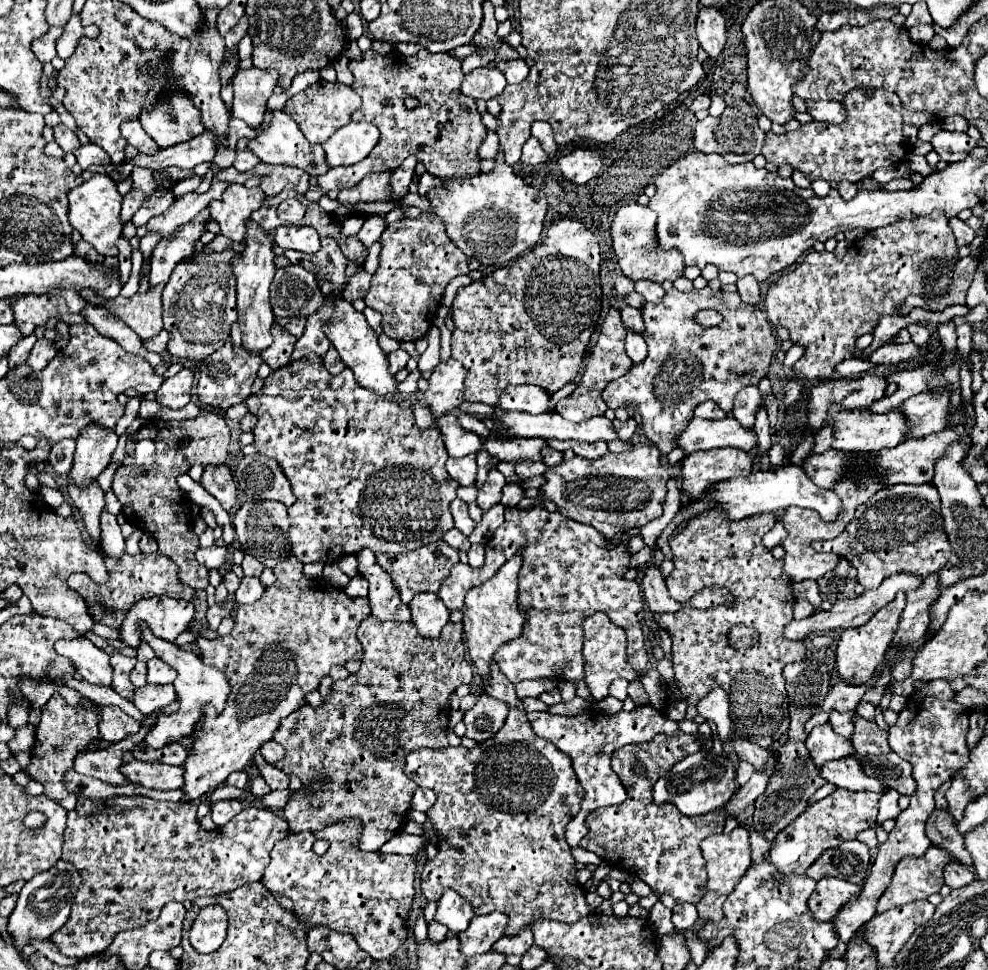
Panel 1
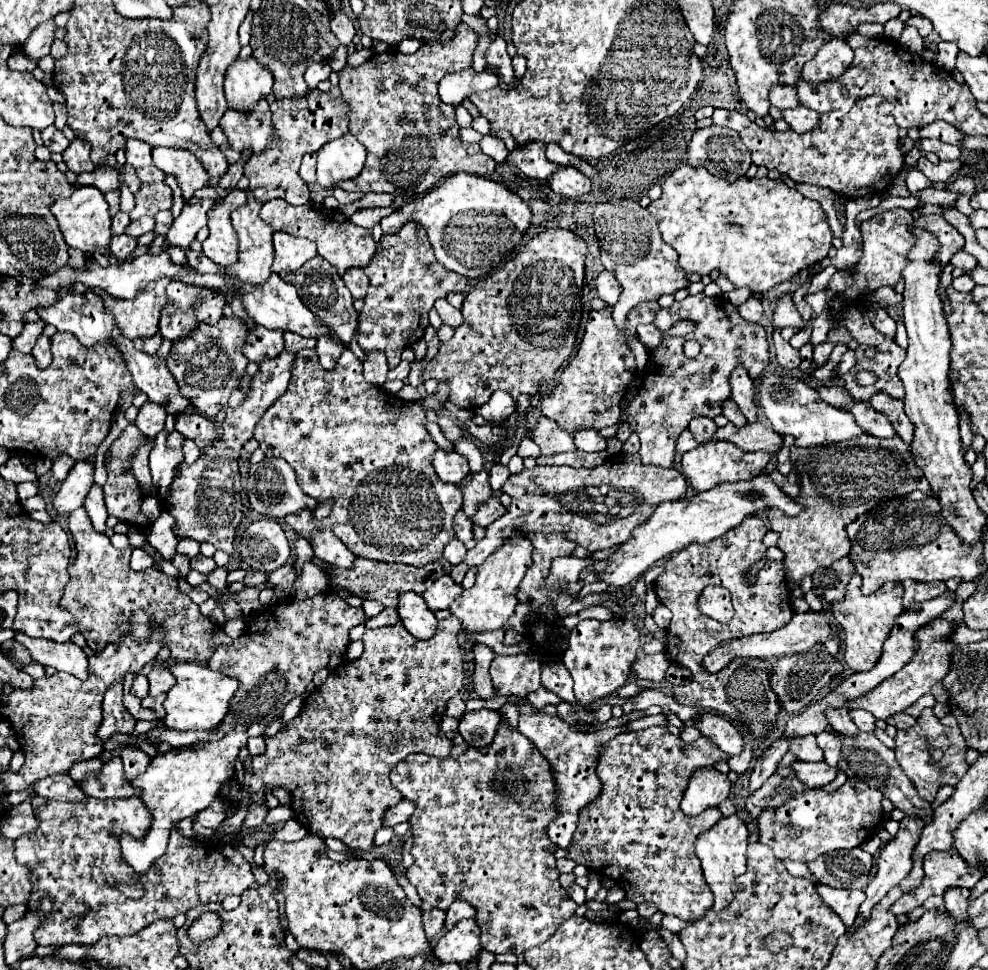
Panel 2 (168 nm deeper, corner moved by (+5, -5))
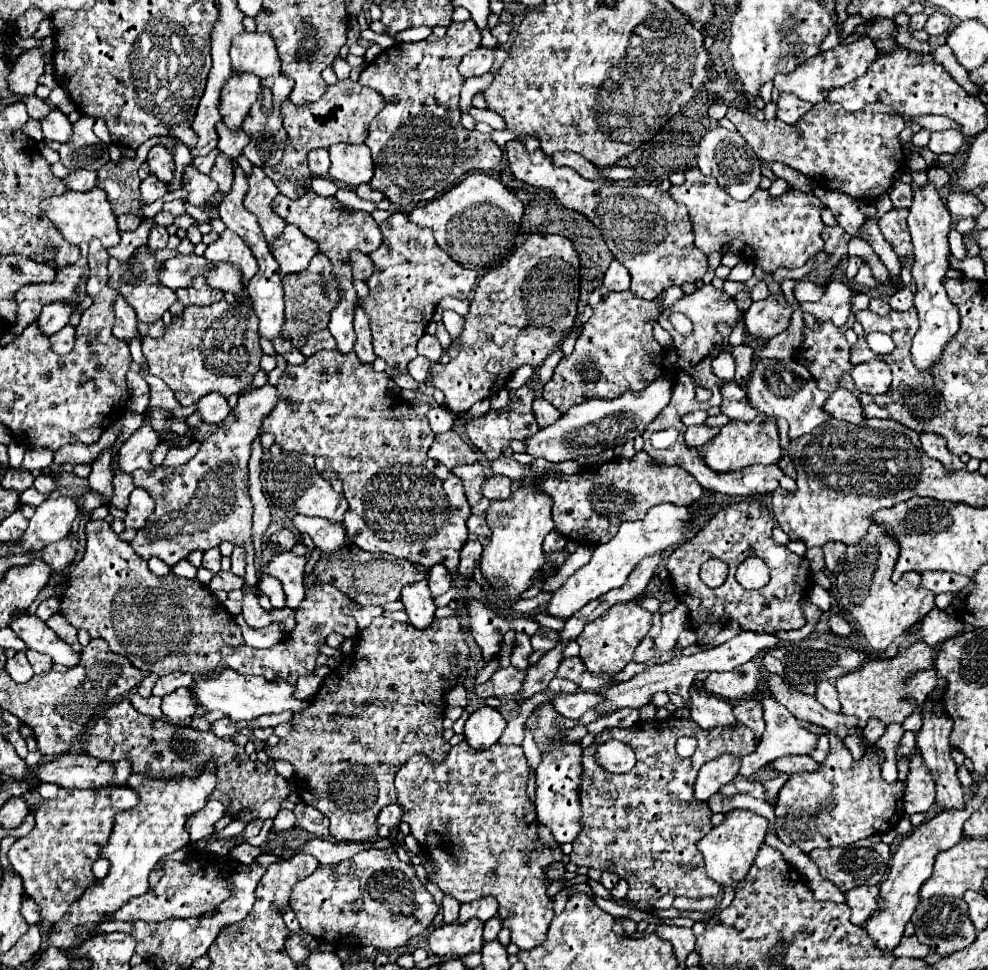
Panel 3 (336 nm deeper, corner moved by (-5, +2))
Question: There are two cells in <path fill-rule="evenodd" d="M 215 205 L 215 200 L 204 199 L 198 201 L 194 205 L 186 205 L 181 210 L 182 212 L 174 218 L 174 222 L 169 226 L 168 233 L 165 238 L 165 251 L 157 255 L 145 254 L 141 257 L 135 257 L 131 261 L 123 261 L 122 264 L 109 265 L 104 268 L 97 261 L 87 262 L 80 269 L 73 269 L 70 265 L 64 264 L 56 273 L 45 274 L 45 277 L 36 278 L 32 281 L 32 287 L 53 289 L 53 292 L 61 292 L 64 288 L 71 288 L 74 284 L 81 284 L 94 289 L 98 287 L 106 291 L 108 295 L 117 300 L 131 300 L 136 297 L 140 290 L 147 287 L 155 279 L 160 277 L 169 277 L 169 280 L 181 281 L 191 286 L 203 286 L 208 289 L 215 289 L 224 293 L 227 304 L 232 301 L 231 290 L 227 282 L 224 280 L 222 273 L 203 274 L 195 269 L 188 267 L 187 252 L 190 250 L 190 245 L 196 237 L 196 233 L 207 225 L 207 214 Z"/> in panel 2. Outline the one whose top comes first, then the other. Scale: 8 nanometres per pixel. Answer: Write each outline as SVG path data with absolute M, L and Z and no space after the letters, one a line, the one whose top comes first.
M204 199L194 205L186 203L177 219L174 218L166 234L164 247L172 264L187 264L187 252L190 250L190 245L196 233L207 225L208 210L214 205L215 200L212 199Z
M165 251L157 255L145 254L141 257L135 257L131 261L123 261L122 264L109 265L106 268L101 267L95 260L87 262L80 269L73 269L70 265L64 264L62 268L57 269L56 273L45 274L45 277L36 278L36 280L32 281L32 287L53 289L53 292L61 292L64 288L71 288L74 284L81 284L89 287L89 289L98 287L117 300L131 300L136 297L140 290L160 277L169 277L169 280L181 281L191 286L196 285L215 289L224 293L227 304L232 301L231 290L222 273L203 274L188 267L188 264L172 264L169 261L168 253L165 253Z

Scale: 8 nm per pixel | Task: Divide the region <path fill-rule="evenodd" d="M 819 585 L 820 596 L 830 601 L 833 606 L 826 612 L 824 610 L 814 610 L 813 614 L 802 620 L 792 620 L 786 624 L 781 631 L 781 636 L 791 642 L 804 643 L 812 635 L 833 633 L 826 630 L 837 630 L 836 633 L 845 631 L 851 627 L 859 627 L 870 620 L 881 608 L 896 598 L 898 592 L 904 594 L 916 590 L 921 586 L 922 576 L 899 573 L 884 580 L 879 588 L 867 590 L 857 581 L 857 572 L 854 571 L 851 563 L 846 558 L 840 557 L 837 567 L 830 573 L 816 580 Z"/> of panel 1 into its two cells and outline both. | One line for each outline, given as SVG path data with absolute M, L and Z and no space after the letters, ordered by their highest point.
M840 557L837 567L830 573L816 580L819 585L820 596L835 603L860 596L866 590L857 581L857 572L846 558Z
M899 573L890 576L889 579L884 580L879 588L875 590L864 590L860 596L850 598L848 600L841 600L832 603L830 610L814 610L813 614L808 618L802 620L792 620L786 624L781 631L781 636L790 640L791 642L804 643L812 635L833 633L826 630L837 630L836 633L845 631L851 627L859 627L870 620L881 608L885 607L889 602L896 598L898 592L904 594L916 590L921 586L922 576L913 576L912 574Z

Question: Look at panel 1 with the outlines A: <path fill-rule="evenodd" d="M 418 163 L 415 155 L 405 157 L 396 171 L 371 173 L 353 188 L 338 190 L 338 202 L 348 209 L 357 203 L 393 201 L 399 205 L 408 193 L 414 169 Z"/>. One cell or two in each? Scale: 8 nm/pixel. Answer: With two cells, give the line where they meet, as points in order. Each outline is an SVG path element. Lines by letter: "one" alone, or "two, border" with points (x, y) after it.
A: two, border (392, 172), (388, 179), (388, 186), (389, 190), (399, 201)

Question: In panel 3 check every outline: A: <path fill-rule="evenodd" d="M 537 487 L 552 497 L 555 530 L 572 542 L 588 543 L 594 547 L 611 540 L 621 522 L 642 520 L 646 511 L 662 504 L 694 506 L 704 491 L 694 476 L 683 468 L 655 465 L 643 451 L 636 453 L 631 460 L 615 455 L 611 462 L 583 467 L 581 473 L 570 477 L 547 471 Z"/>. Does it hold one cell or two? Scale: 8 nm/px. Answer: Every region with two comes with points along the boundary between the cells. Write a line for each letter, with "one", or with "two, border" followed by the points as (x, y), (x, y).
A: one

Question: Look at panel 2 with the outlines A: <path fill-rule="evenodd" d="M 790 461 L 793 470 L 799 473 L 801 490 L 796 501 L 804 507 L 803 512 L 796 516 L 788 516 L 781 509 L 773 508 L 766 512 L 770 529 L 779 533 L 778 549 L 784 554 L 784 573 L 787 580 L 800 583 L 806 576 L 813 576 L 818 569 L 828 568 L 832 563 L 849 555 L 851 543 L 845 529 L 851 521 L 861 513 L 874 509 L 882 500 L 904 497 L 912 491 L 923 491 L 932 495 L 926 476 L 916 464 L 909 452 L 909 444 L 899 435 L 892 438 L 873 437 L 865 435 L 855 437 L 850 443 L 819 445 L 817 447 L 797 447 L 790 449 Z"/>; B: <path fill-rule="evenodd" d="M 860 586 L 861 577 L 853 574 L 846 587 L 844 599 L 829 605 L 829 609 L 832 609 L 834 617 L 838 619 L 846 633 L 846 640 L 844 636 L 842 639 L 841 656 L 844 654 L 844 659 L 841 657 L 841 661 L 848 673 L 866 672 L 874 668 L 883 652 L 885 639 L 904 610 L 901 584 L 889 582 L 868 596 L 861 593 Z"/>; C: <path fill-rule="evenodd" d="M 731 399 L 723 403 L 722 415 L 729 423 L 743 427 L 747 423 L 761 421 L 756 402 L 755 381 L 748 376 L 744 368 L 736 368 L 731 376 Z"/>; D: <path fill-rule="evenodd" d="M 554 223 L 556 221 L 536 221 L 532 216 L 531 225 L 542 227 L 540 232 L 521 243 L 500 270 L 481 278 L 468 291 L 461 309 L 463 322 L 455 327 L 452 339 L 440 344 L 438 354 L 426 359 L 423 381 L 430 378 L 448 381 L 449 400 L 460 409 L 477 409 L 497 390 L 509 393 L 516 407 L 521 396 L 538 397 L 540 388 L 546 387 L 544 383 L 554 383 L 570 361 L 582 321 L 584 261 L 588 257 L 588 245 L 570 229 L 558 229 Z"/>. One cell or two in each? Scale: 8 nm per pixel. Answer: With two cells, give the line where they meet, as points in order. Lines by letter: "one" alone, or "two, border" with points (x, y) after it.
A: one
B: one
C: two, border (731, 398), (740, 410), (748, 422)
D: one

